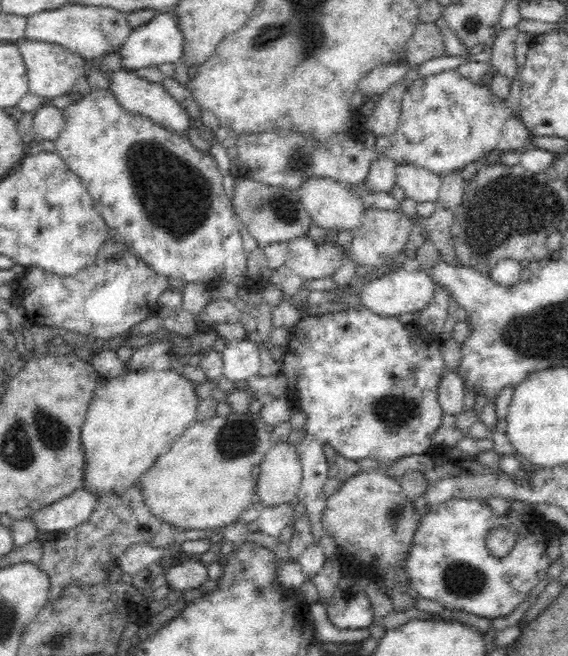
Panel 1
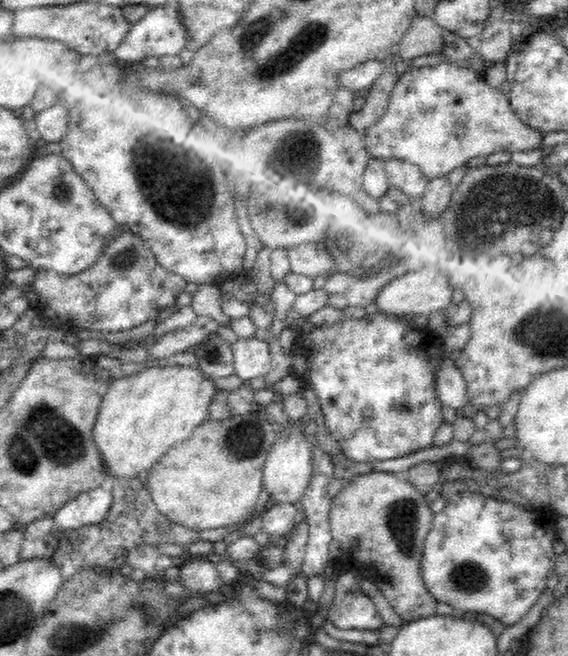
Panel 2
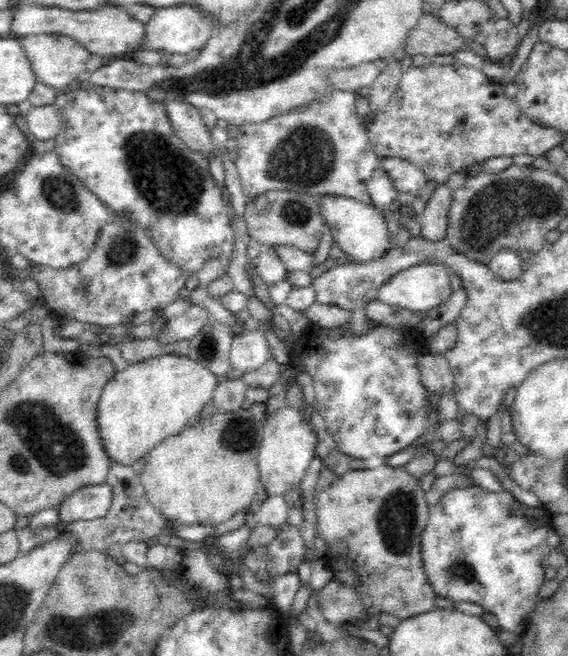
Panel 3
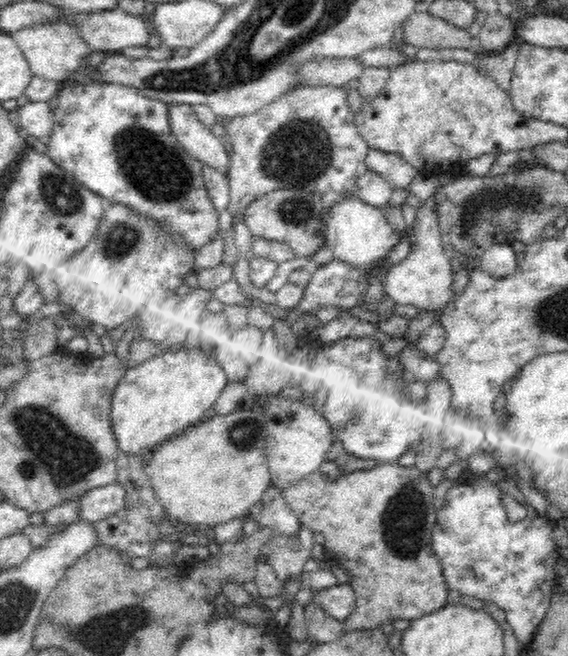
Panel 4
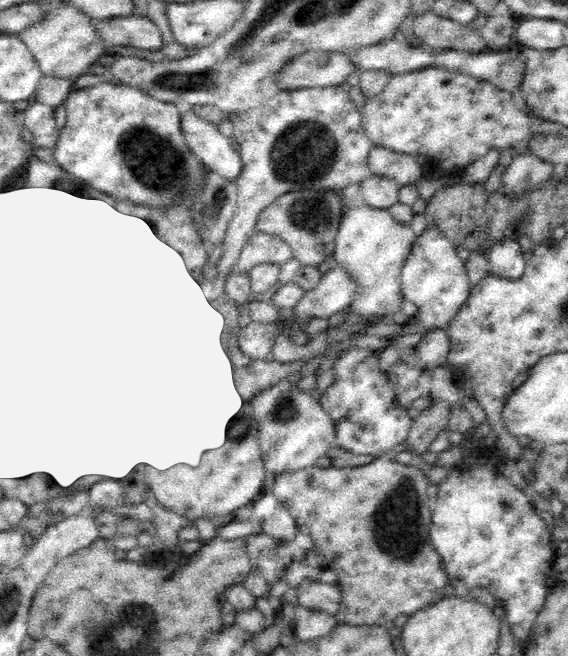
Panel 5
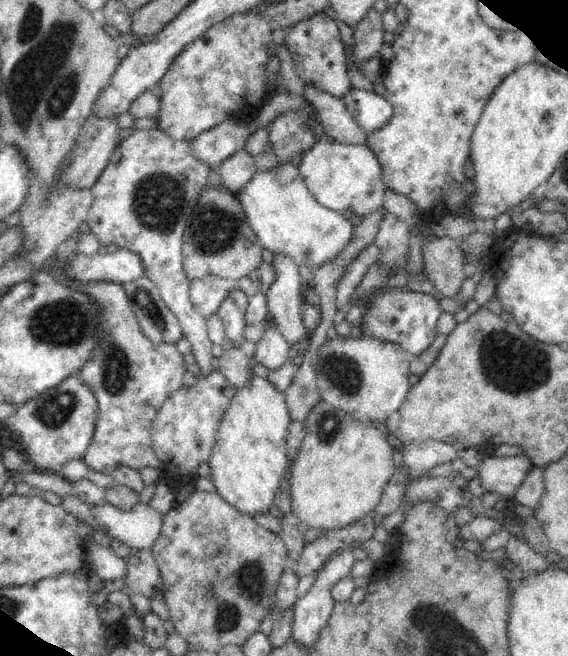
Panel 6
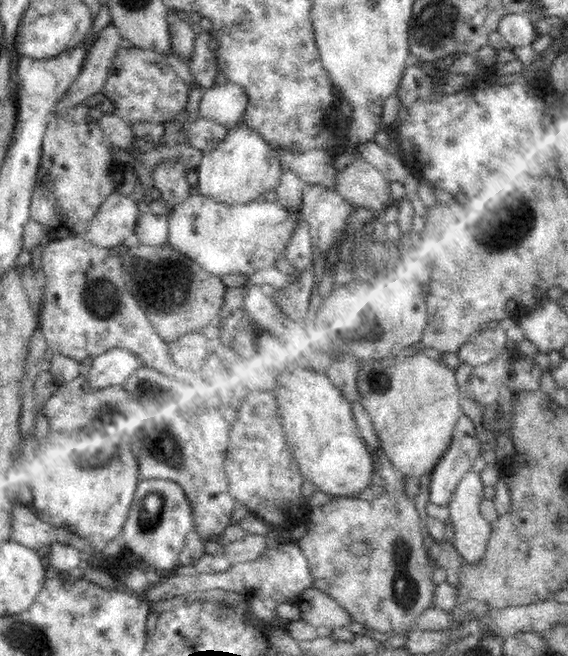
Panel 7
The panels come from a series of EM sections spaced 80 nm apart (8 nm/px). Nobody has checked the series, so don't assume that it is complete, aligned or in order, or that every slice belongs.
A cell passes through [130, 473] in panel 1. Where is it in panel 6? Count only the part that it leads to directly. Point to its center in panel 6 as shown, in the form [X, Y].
[249, 462]

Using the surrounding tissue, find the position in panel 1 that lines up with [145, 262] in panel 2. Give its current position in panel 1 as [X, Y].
[138, 259]

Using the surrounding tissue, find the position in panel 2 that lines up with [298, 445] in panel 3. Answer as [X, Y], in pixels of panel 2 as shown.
[305, 448]

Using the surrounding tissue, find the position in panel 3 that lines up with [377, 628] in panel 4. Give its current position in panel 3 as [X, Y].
[371, 626]

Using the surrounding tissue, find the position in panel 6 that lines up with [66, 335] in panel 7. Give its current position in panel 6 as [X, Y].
[108, 210]

